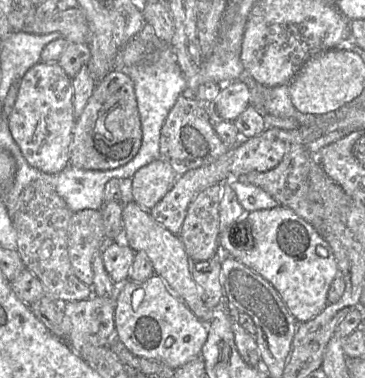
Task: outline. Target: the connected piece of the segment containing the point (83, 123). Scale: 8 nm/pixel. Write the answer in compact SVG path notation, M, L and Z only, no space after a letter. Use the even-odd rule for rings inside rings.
M113 70L100 82L76 120L70 165L84 170L111 170L130 162L140 150L142 127L132 79L125 70Z

